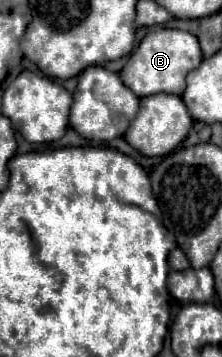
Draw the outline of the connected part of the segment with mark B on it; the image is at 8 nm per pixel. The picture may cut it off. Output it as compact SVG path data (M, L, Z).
M157 28L141 40L141 44L129 56L119 76L123 84L127 84L127 88L131 88L139 98L159 94L159 92L181 96L185 88L185 76L191 70L195 70L201 64L201 60L203 54L201 54L199 40L191 32L177 30L177 28Z

